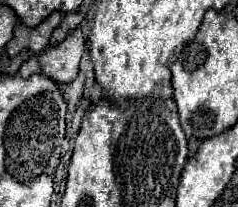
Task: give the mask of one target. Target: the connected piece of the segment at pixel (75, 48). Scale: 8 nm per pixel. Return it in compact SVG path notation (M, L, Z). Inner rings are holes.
M75 28L57 46L47 46L43 52L33 54L19 70L23 78L39 72L55 78L59 84L71 82L79 72L79 60L85 52L85 36L81 28Z

